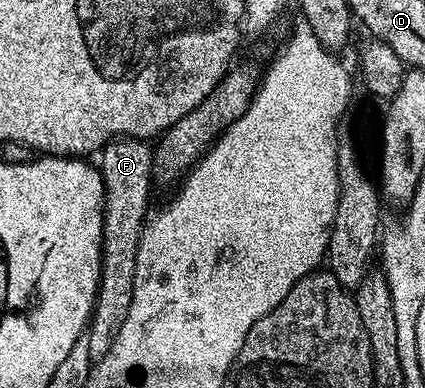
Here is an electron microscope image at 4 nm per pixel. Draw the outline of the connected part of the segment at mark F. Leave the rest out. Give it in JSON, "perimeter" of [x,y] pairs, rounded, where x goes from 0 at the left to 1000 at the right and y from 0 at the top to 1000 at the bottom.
{"perimeter":[[[313,353],[261,361],[240,384],[233,410],[247,490],[238,716],[226,789],[200,871],[207,881],[207,918],[221,936],[238,930],[259,907],[308,789],[325,629],[346,567],[341,552],[355,495],[355,448],[362,451],[365,443],[365,397],[358,379],[344,363]]]}

